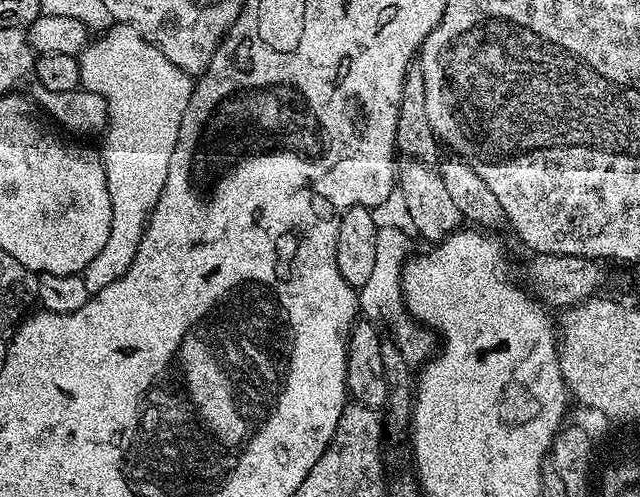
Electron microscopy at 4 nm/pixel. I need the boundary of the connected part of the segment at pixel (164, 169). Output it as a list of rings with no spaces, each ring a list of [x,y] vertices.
[[[115,22],[105,33],[88,42],[78,63],[81,86],[103,95],[108,112],[106,148],[101,148],[100,154],[106,163],[108,193],[112,197],[112,229],[108,241],[104,241],[104,249],[96,253],[84,272],[88,289],[93,293],[112,285],[136,257],[150,212],[168,181],[178,130],[194,92],[195,80],[130,23]]]

